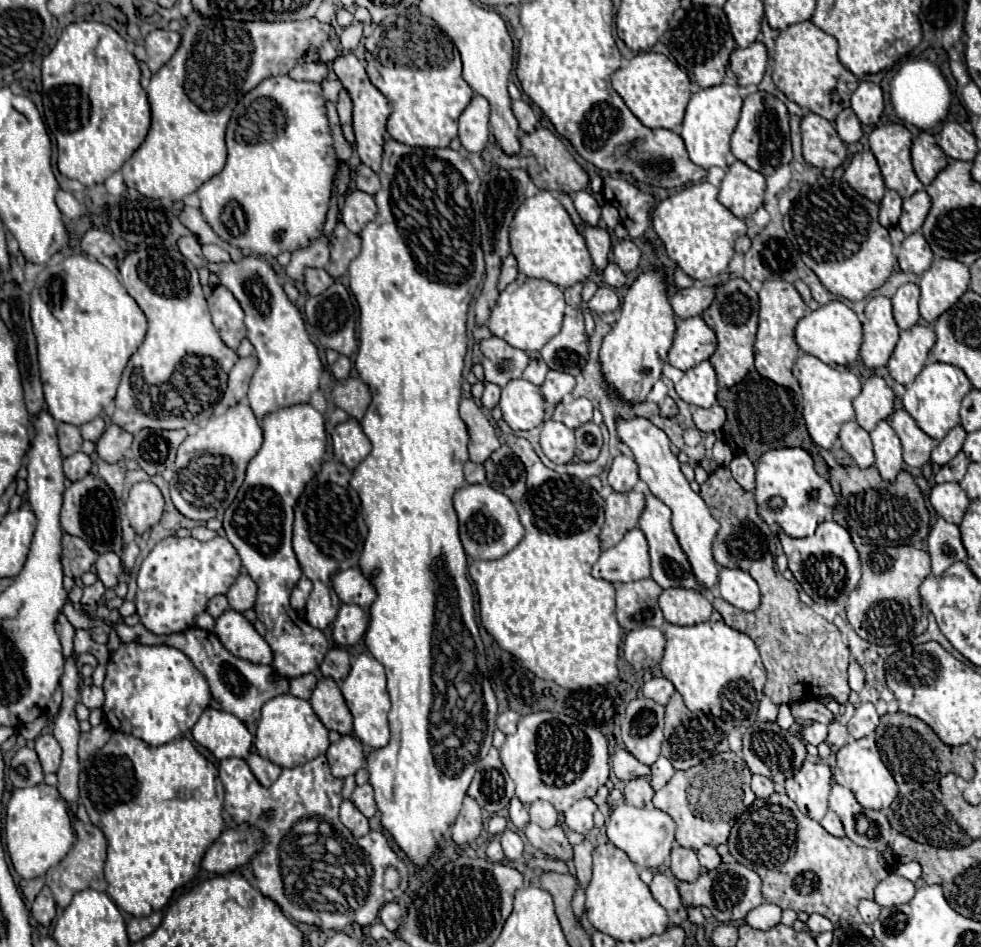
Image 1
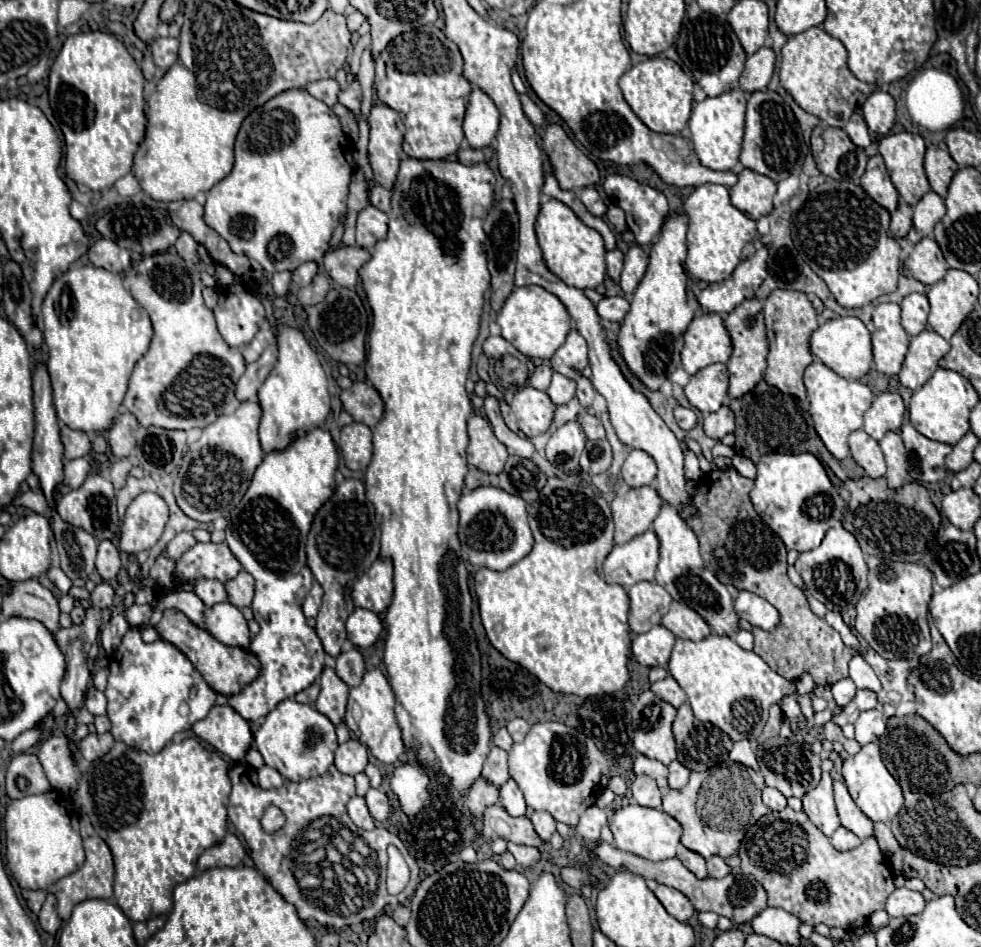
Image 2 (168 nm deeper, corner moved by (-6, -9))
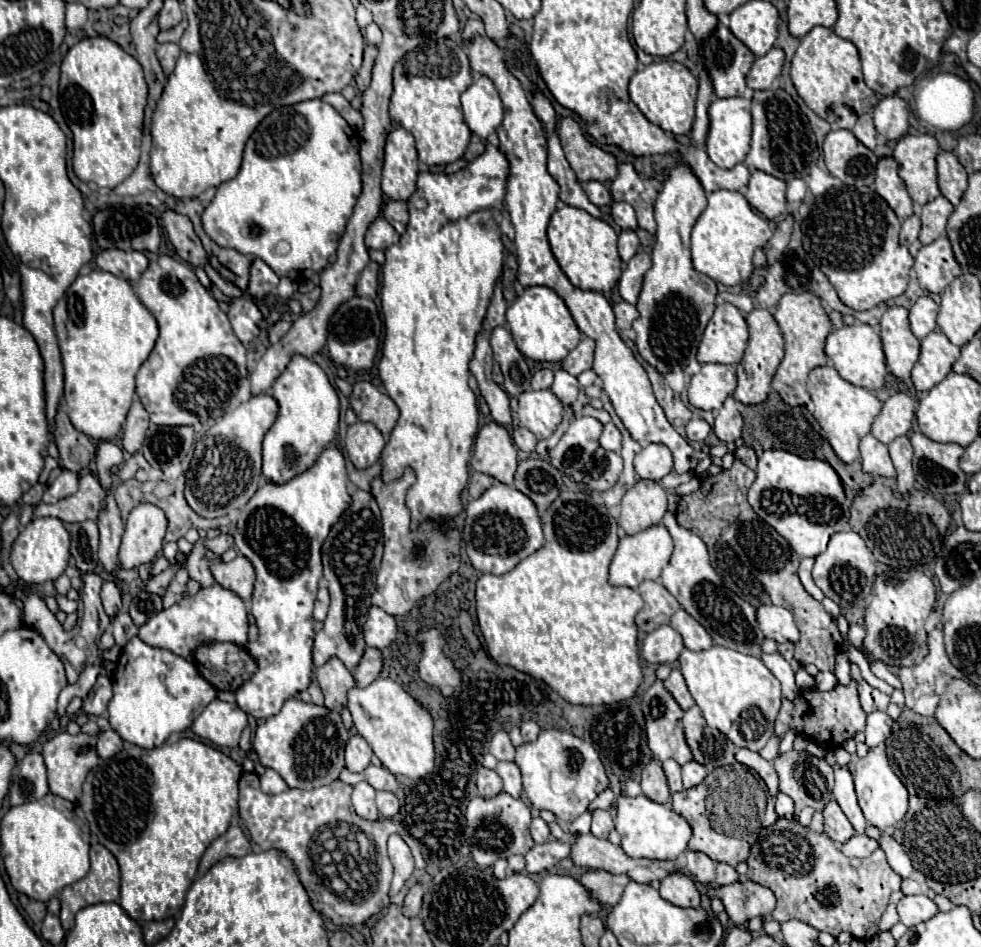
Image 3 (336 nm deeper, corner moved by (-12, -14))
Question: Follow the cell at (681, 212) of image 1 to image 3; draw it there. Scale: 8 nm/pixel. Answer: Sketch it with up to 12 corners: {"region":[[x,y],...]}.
{"region":[[716,190],[692,230],[694,268],[736,286],[772,230],[740,192]]}

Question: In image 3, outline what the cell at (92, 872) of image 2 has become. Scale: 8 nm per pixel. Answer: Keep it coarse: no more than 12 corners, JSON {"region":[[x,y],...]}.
{"region":[[90,848],[90,872],[60,894],[62,928],[80,908],[120,898],[116,858]]}

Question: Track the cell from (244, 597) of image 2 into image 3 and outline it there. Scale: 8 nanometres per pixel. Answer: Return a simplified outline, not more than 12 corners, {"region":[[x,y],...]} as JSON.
{"region":[[238,554],[212,562],[212,576],[224,588],[250,600],[254,566]]}

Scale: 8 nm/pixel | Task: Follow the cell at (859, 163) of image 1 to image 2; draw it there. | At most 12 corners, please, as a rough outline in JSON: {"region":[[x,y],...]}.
{"region":[[880,155],[868,159],[862,189],[890,213],[898,191]]}

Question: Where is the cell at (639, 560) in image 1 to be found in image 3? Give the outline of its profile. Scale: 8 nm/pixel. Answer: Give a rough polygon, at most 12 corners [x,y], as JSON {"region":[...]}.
{"region":[[664,524],[622,536],[610,584],[658,580],[674,548]]}

